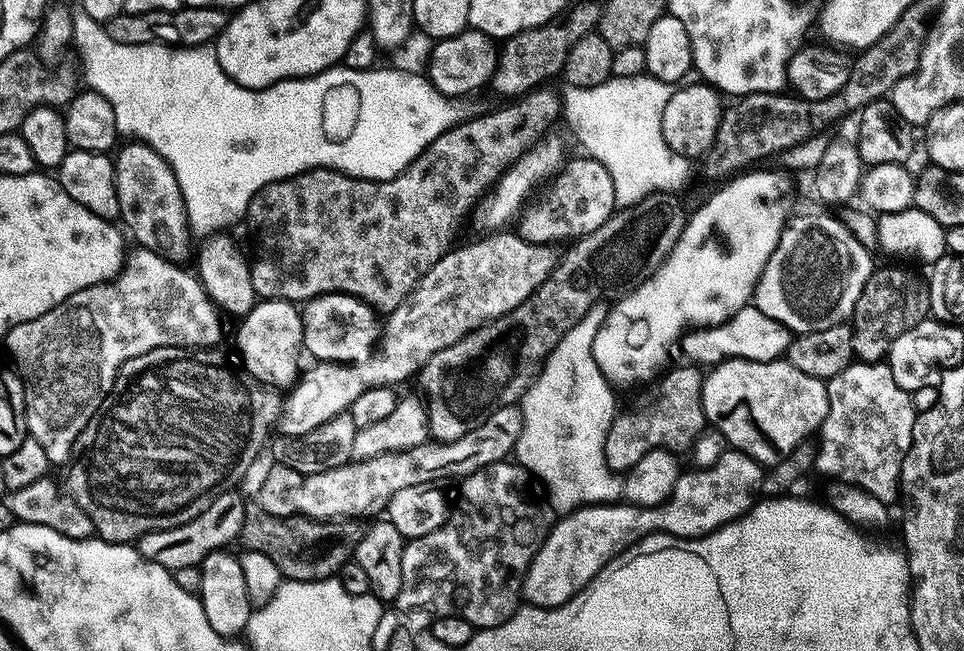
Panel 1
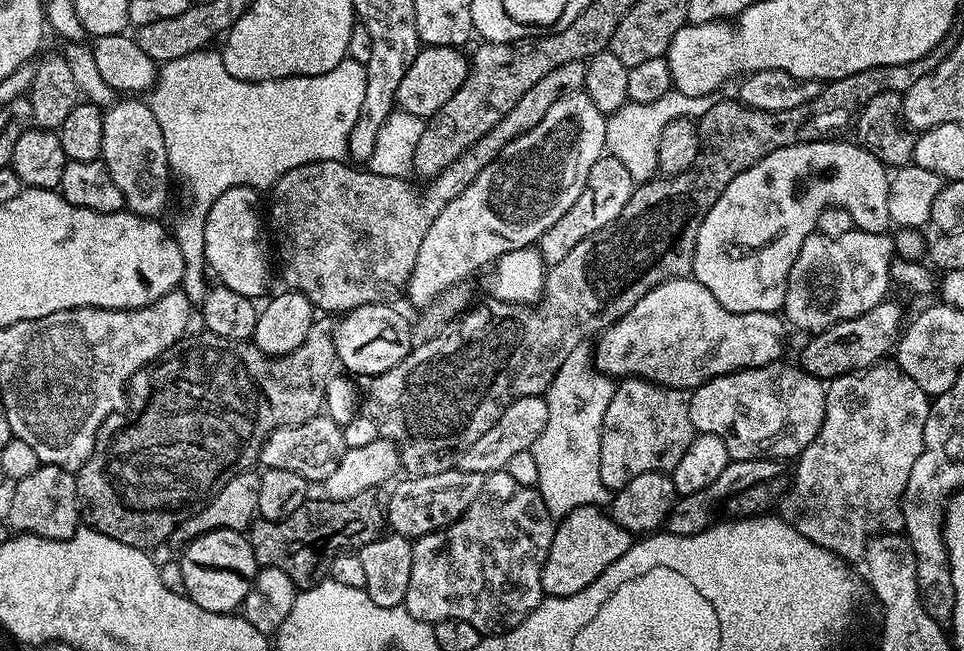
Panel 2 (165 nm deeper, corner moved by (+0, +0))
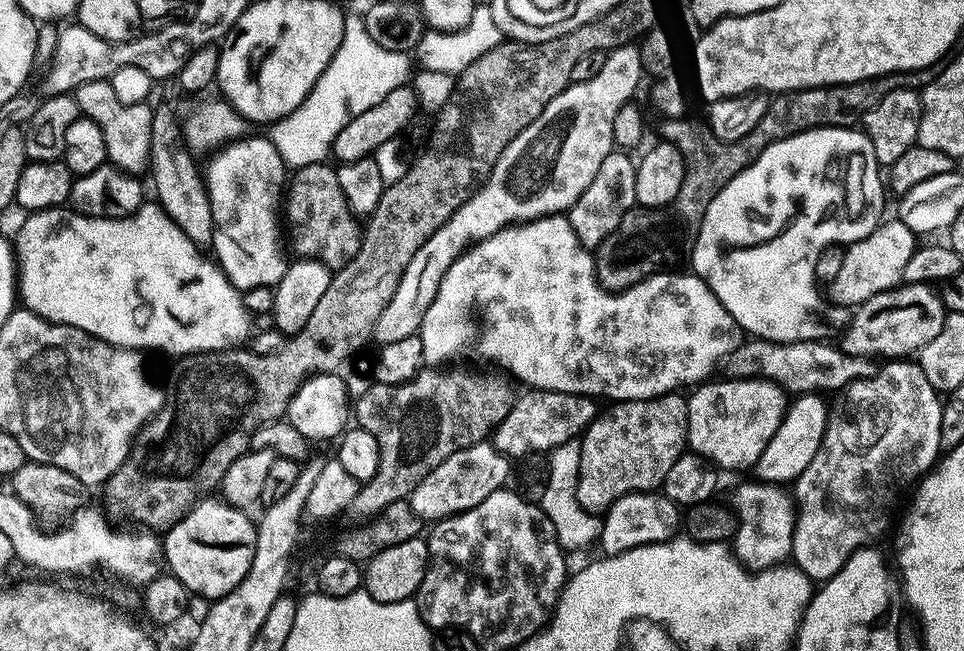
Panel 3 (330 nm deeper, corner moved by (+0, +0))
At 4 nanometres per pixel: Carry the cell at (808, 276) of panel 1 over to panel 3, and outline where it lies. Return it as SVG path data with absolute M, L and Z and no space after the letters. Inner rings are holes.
M899 218L885 219L869 236L844 248L842 267L830 282L831 299L840 304L859 306L866 303L874 294L897 287L904 280L906 262L918 247L917 233L911 232Z

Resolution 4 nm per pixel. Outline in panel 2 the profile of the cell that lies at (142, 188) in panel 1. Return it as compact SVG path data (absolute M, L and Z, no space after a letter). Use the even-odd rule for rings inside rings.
M120 98L107 105L102 122L102 159L110 178L122 190L125 209L136 218L156 218L168 204L170 165L162 126L154 118L151 103L140 100Z

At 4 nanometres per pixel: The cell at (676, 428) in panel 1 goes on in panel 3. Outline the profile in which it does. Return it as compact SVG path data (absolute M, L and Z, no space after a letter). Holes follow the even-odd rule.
M679 391L668 392L665 396L655 396L654 398L646 398L645 400L618 400L607 405L608 409L601 411L588 424L588 428L579 437L580 441L580 465L578 466L578 486L577 498L581 504L581 509L593 514L603 514L614 502L618 502L618 498L622 498L631 492L650 492L659 489L664 483L666 474L670 474L670 466L674 466L674 462L678 462L678 458L683 456L688 448L688 402L687 399Z

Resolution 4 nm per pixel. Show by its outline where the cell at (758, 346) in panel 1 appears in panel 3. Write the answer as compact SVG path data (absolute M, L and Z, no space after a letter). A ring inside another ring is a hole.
M557 214L554 216L542 216L539 220L530 220L527 224L517 224L515 226L509 226L503 228L501 232L495 232L490 238L481 240L469 247L465 252L462 253L456 261L450 266L450 270L444 275L444 278L440 285L438 286L438 294L434 294L434 302L430 302L430 306L426 310L426 314L422 318L420 323L419 338L422 342L422 354L424 355L423 363L428 366L444 366L452 360L455 356L460 356L463 352L477 352L484 360L489 360L492 364L497 364L500 369L503 370L509 377L515 378L521 385L529 386L531 389L539 390L541 392L565 392L566 394L574 394L575 396L590 396L593 398L601 398L600 396L605 396L605 401L615 402L618 400L645 400L646 398L654 398L655 396L665 396L668 392L675 392L677 390L683 389L683 384L688 384L687 386L696 386L701 382L707 381L709 377L713 375L712 371L719 369L721 367L722 361L728 357L728 355L735 350L738 343L738 329L734 318L730 314L730 310L726 310L726 306L722 306L722 302L718 302L718 298L712 293L706 286L706 282L700 279L699 276L695 274L687 274L688 276L680 276L679 271L676 270L665 270L662 272L657 272L656 275L646 278L642 282L638 282L634 286L625 288L622 292L610 292L606 288L602 288L600 283L596 281L596 261L594 259L593 253L589 249L585 248L583 244L580 243L579 238L574 234L574 230L570 226L567 215Z

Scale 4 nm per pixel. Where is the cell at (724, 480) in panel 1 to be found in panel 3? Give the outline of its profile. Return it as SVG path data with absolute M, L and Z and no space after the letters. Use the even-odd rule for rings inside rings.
M800 394L791 401L790 407L782 426L774 430L774 438L766 442L766 450L758 458L754 469L755 479L766 484L787 485L789 482L795 482L810 466L814 454L818 454L818 446L824 437L824 431L828 425L830 408L824 405L825 397L820 394Z

